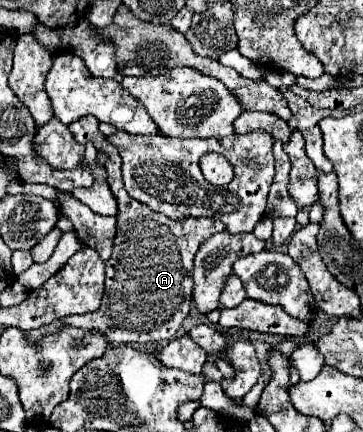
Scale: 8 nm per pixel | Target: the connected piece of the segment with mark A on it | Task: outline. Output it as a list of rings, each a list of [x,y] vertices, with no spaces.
[[[93,115],[81,117],[69,125],[73,131],[73,137],[81,143],[91,141],[97,151],[103,151],[107,155],[107,183],[117,199],[117,235],[113,241],[111,257],[105,265],[107,279],[105,279],[105,295],[103,303],[97,311],[85,313],[85,315],[73,315],[63,321],[55,321],[47,327],[27,331],[27,339],[39,341],[45,333],[59,331],[59,327],[73,325],[83,329],[99,329],[107,331],[107,339],[111,343],[163,343],[171,341],[177,331],[181,329],[181,323],[189,315],[189,303],[191,303],[191,291],[193,291],[193,257],[199,249],[199,245],[225,229],[225,225],[219,219],[209,217],[187,217],[187,219],[167,219],[165,215],[159,215],[151,211],[149,207],[143,207],[141,203],[135,203],[127,191],[123,191],[121,183],[121,157],[115,151],[111,143],[107,143],[107,137],[99,131],[99,121]]]

